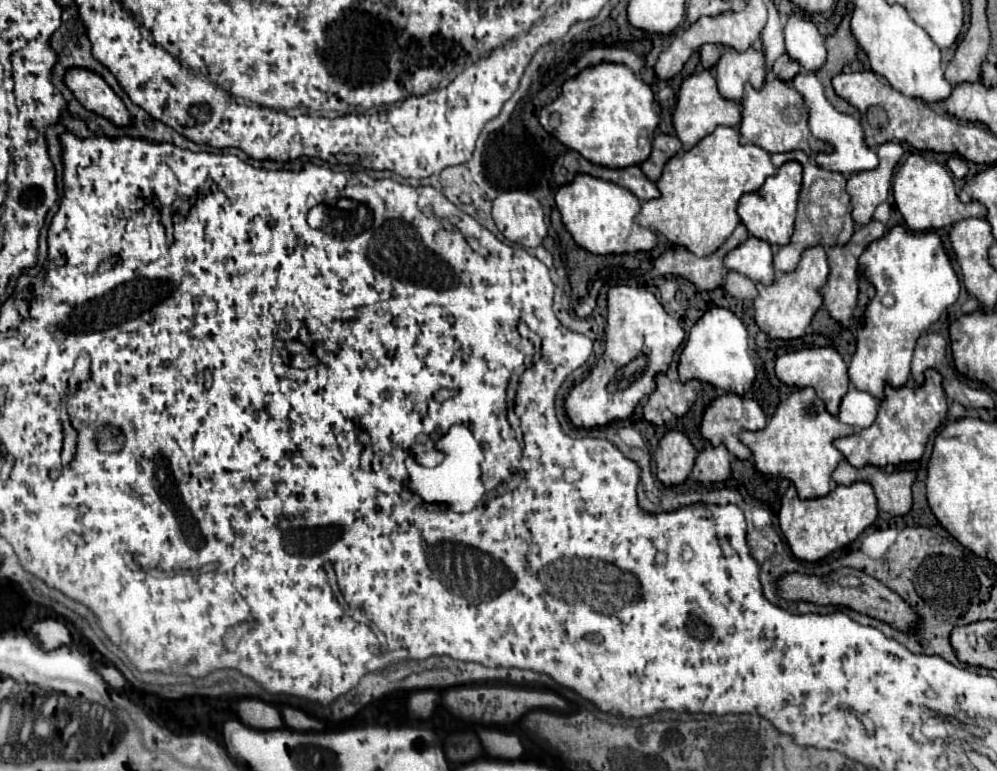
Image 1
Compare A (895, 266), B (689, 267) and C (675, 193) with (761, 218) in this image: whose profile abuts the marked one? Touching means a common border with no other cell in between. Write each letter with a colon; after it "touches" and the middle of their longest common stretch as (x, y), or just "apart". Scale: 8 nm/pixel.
A: apart
B: touches (746, 227)
C: touches (751, 192)

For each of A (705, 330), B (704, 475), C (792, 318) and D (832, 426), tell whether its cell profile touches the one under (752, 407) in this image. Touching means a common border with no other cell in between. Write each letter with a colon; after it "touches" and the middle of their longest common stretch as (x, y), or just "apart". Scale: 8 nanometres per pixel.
A: touches (732, 392)
B: touches (722, 444)
C: apart
D: touches (751, 430)

